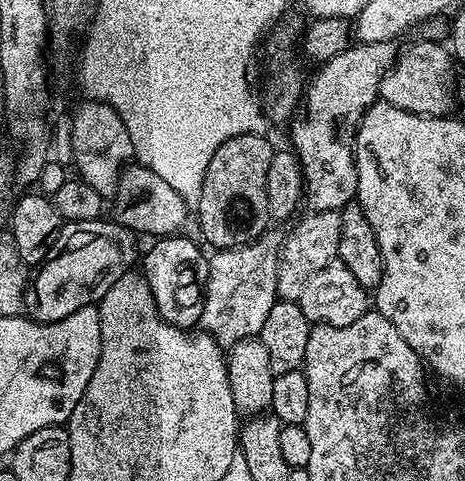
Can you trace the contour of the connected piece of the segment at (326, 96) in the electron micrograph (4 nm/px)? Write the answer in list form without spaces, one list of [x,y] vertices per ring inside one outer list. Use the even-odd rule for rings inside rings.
[[[391,40],[355,42],[321,64],[310,88],[304,91],[306,112],[293,120],[289,146],[302,167],[304,203],[310,211],[341,212],[357,196],[358,170],[354,164],[354,149],[358,123],[369,107],[379,102],[382,78],[392,70],[400,54],[397,45]]]

